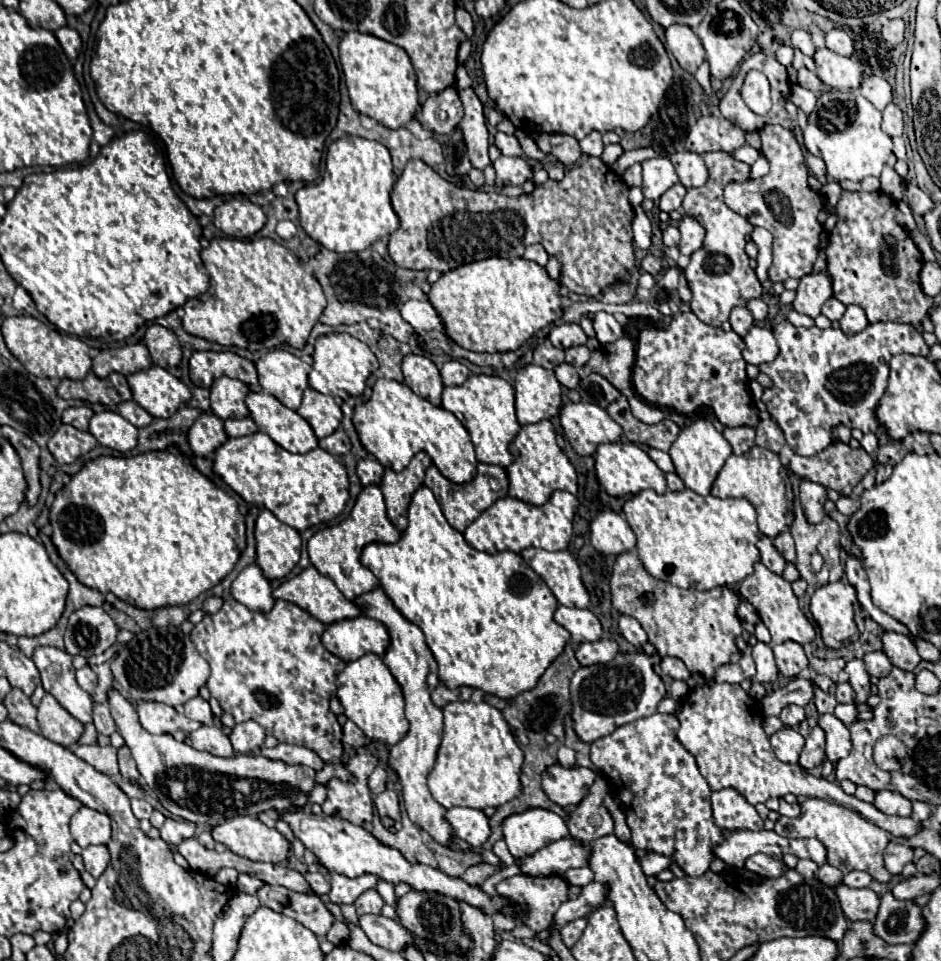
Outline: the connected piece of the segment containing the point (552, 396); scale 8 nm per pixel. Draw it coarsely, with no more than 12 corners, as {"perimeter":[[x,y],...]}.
{"perimeter":[[529,364],[515,378],[519,424],[559,414],[561,384]]}

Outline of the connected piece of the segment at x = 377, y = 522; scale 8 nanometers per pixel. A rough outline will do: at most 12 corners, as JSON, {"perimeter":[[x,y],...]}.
{"perimeter":[[365,486],[351,514],[309,542],[311,564],[347,600],[379,580],[359,556],[393,544],[379,486]]}

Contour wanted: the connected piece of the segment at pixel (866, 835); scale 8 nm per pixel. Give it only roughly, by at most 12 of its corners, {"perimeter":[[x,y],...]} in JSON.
{"perimeter":[[805,800],[801,816],[781,816],[774,831],[787,838],[817,838],[827,862],[869,872],[885,870],[891,834],[859,814]]}

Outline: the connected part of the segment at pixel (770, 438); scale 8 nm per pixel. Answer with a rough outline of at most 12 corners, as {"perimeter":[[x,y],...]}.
{"perimeter":[[769,416],[759,420],[755,444],[779,454],[785,446],[779,424]]}

